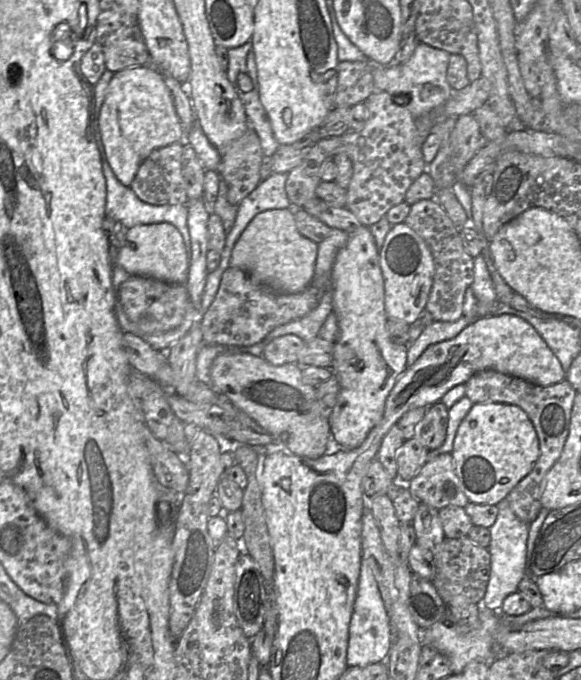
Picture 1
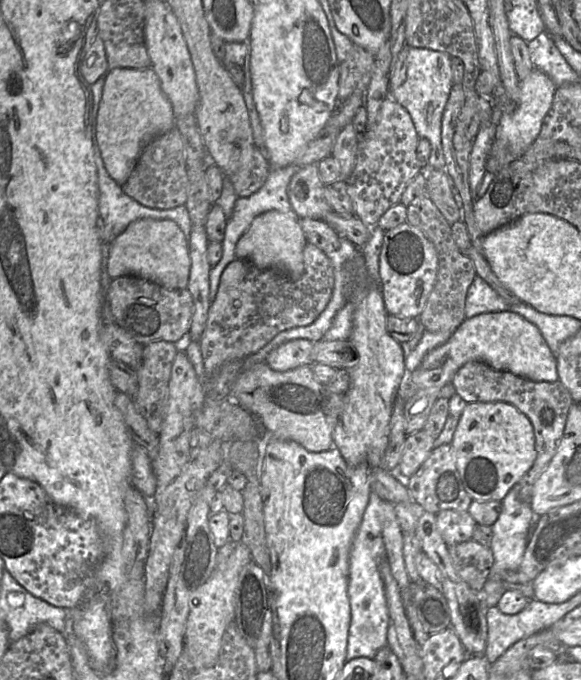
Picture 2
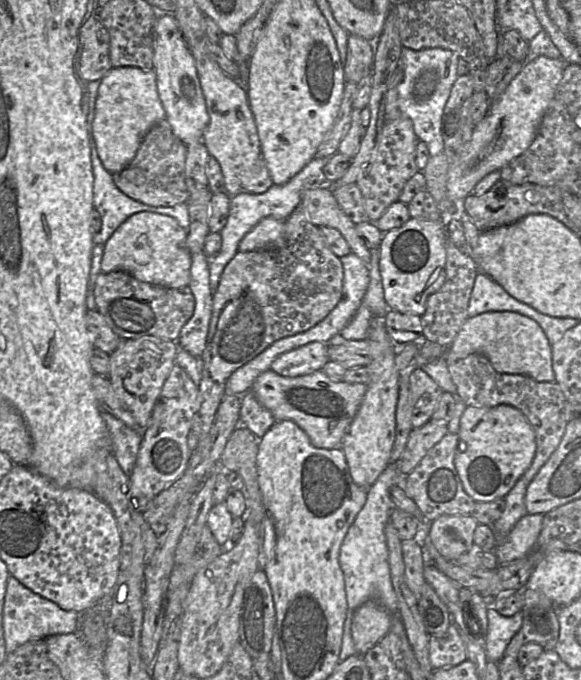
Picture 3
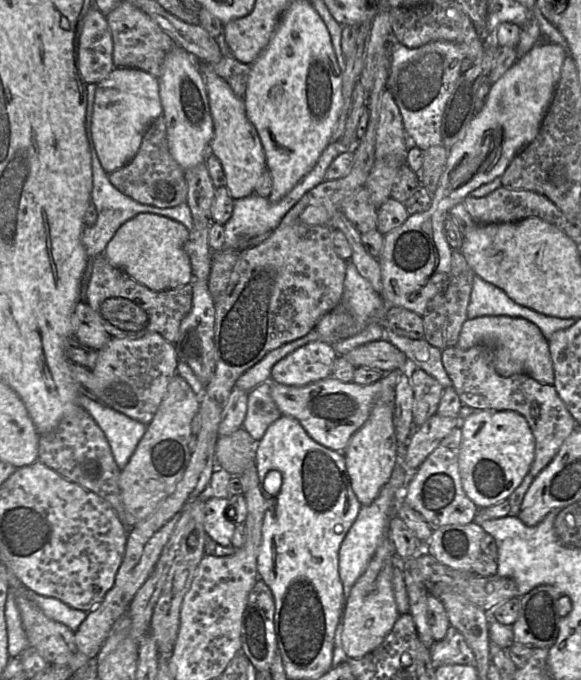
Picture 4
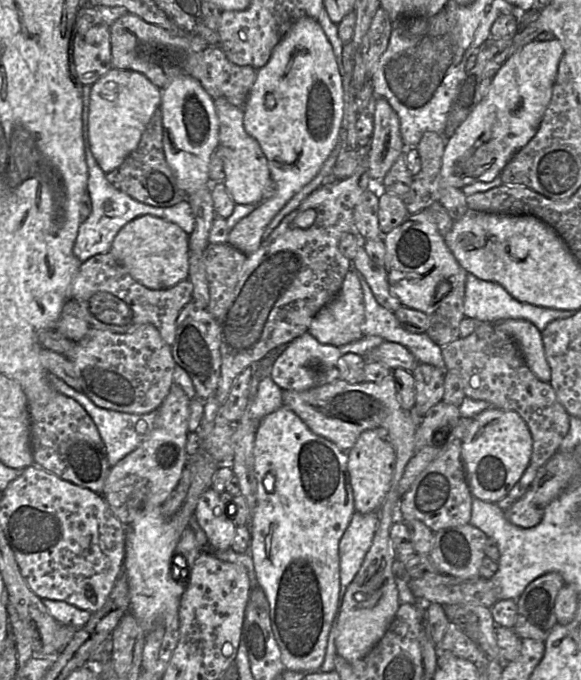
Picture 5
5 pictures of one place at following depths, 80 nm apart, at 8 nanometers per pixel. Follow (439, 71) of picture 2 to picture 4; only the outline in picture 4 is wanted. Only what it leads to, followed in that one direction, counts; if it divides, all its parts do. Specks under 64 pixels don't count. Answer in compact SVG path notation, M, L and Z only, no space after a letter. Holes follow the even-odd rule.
M435 40L416 48L408 48L398 41L390 46L390 68L386 82L400 111L403 127L411 143L422 151L431 146L442 145L441 124L446 103L454 92L460 75L461 62L466 58L463 49L452 42Z

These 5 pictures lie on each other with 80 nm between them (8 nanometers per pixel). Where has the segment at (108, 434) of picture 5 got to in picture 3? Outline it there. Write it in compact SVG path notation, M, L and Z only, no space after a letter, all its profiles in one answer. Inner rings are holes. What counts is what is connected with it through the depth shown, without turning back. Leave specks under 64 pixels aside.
M102 411L101 415L111 438L112 453L121 469L129 477L137 459L143 430L128 427L107 411Z

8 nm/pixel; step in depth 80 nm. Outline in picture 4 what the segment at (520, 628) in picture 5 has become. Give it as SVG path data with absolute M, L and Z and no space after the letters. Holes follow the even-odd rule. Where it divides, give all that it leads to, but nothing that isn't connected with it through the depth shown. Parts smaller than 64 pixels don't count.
M541 584L520 598L520 610L513 627L513 643L549 649L559 633L557 600L559 590Z

